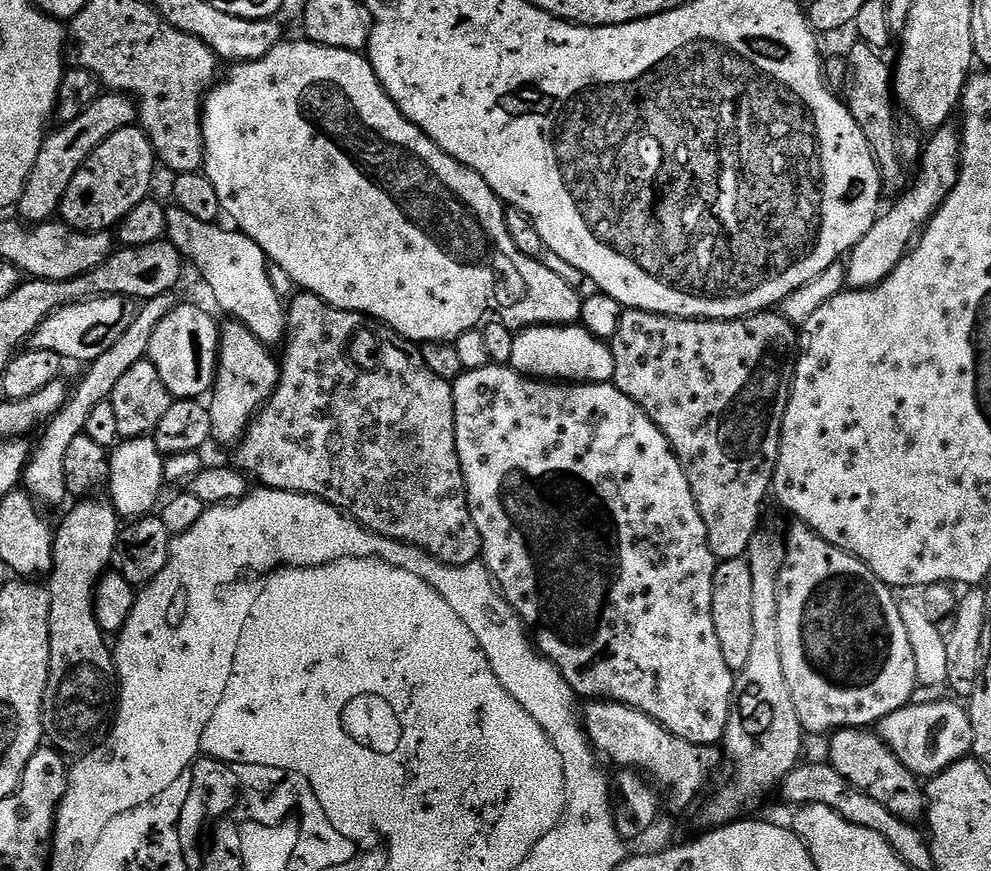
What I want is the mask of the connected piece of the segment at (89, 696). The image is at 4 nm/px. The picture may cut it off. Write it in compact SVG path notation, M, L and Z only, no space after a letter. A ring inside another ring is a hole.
M111 499L84 500L76 504L68 512L68 517L54 528L52 538L52 570L47 573L46 587L50 598L50 670L48 671L48 690L44 697L44 735L47 743L55 748L57 752L68 758L76 758L85 752L91 752L107 737L110 731L110 721L113 719L118 703L118 681L116 679L116 661L113 649L106 641L106 634L98 626L96 621L96 588L100 585L100 579L109 571L116 554L116 542L120 538L122 527L121 517L116 515L116 508L112 505Z

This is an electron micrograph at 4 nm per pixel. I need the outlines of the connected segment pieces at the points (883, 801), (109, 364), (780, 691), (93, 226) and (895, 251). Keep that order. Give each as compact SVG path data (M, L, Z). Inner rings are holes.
M841 728L831 733L828 744L827 763L832 765L850 786L858 786L870 798L877 800L881 806L886 806L890 814L909 822L916 822L926 812L926 792L921 781L897 756L888 749L884 741L873 731L862 728Z
M165 294L143 301L139 305L140 313L137 316L135 313L129 319L122 338L118 338L118 342L114 342L114 346L110 346L106 354L102 354L85 367L88 369L85 370L80 385L71 389L67 402L43 429L44 437L31 449L28 465L24 467L22 484L33 500L47 506L47 504L60 504L64 500L64 495L69 495L70 490L63 479L64 459L70 442L74 442L74 438L82 435L90 410L94 410L98 402L112 399L114 386L118 386L118 378L125 376L130 366L135 366L137 362L142 362L147 357L150 338L154 338L154 330L158 322L162 322L162 318L166 318L166 314L170 314L176 308L178 300L174 297L175 295Z
M776 532L754 534L746 557L754 577L754 642L746 666L736 676L732 709L724 731L722 752L732 763L732 777L703 801L700 820L705 829L721 828L741 819L772 787L783 785L788 773L801 763L800 747L806 739L782 674L782 650L778 646L778 590L776 579L784 564L784 540Z
M139 126L120 128L74 174L74 182L66 190L60 203L59 215L63 223L80 232L107 232L115 229L134 206L149 199L152 175L158 169L156 153L148 135Z
M945 126L935 129L931 136L932 141L929 144L927 141L920 153L918 161L920 169L916 172L916 181L913 184L911 181L907 191L893 203L897 204L889 210L888 216L887 212L877 216L874 226L866 230L864 237L848 253L846 284L849 289L873 288L881 284L908 255L910 245L917 239L918 233L944 205L950 190L954 190L960 177L960 138L957 129Z

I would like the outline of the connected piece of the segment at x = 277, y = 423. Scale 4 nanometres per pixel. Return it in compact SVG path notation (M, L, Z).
M305 291L291 297L286 311L288 313L288 330L282 345L284 360L282 356L279 361L280 381L275 394L249 422L248 431L235 445L235 467L255 483L257 480L257 485L277 488L283 492L301 492L307 496L316 496L351 516L356 523L367 528L368 531L385 536L388 540L396 540L399 544L413 544L440 564L449 564L451 568L460 568L463 564L477 563L481 559L480 535L478 526L474 526L474 518L468 509L468 491L464 485L462 466L458 462L452 384L438 378L438 374L434 374L434 370L430 370L430 366L424 364L420 349L413 341L407 340L405 336L399 336L393 328L381 324L378 320L373 320L371 316L364 316L360 312L338 310L334 306L322 302L322 298Z

